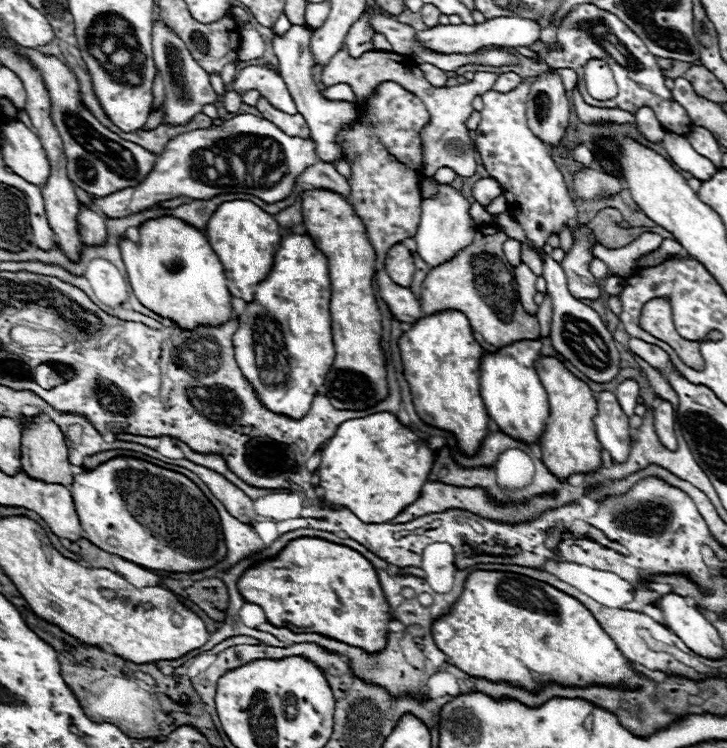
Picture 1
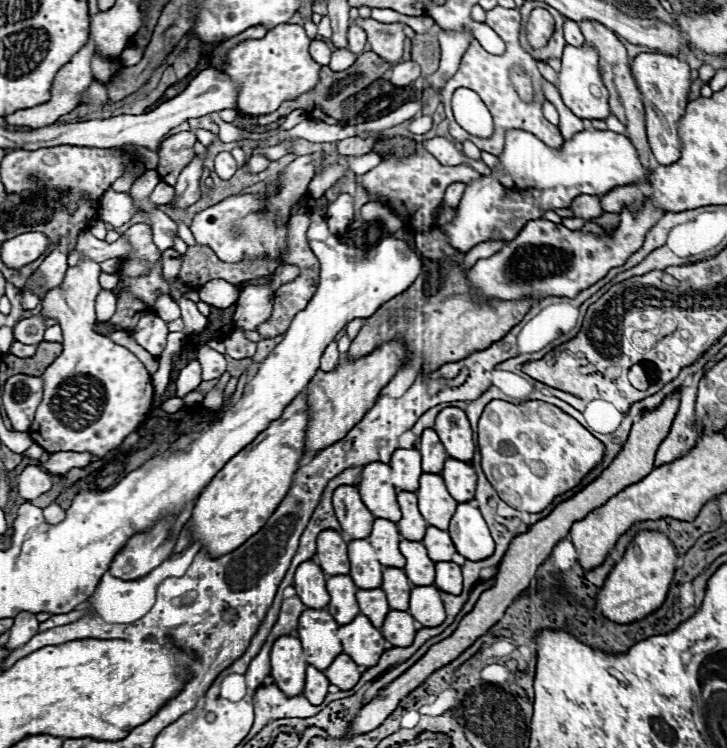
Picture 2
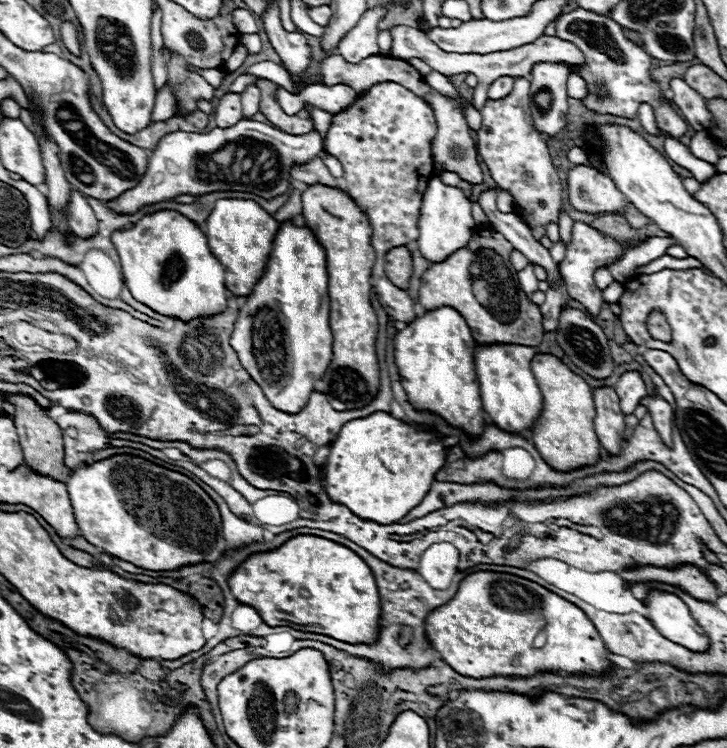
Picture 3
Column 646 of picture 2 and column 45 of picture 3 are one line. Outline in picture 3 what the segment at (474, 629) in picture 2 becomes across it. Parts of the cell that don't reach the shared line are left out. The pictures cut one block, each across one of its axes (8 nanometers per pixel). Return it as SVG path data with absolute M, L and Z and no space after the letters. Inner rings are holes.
M4 394L8 404L14 406L14 424L20 436L20 446L24 454L24 462L34 470L44 476L52 476L60 482L66 482L68 478L68 468L64 468L64 442L62 442L62 430L60 426L46 414L44 408L40 408L34 398L24 396L24 394Z

